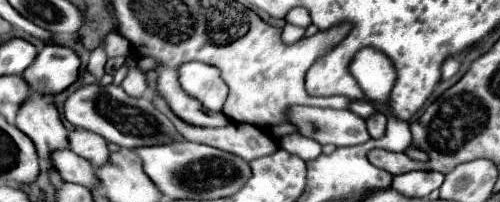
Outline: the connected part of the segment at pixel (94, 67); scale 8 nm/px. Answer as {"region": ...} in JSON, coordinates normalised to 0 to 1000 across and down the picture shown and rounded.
{"region":[[[200,213],[184,262],[180,262],[180,312],[176,312],[176,351],[200,401],[208,371],[208,322],[212,322],[212,252],[208,252],[208,213]]]}

